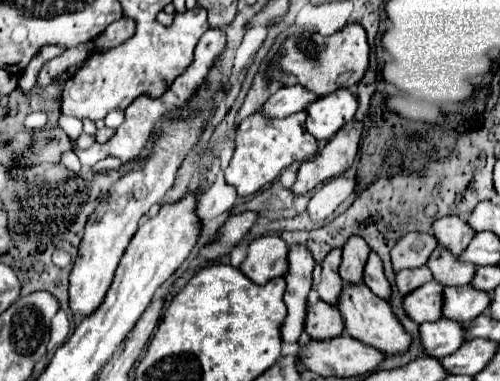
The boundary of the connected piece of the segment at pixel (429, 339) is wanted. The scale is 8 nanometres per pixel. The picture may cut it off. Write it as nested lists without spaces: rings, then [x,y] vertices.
[[[440,318],[436,322],[420,324],[420,344],[426,356],[444,358],[464,342],[464,328],[460,322]]]

